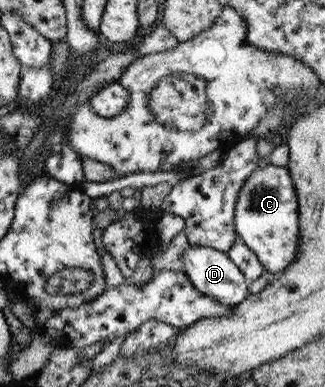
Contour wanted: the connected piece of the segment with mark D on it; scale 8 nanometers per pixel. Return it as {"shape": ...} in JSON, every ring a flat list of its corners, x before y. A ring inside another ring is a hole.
{"shape":[[189,245,181,256,181,261,183,273,189,278,194,288,199,290,199,293,231,306,238,304,247,297,248,281,227,257,227,254,210,247]]}

